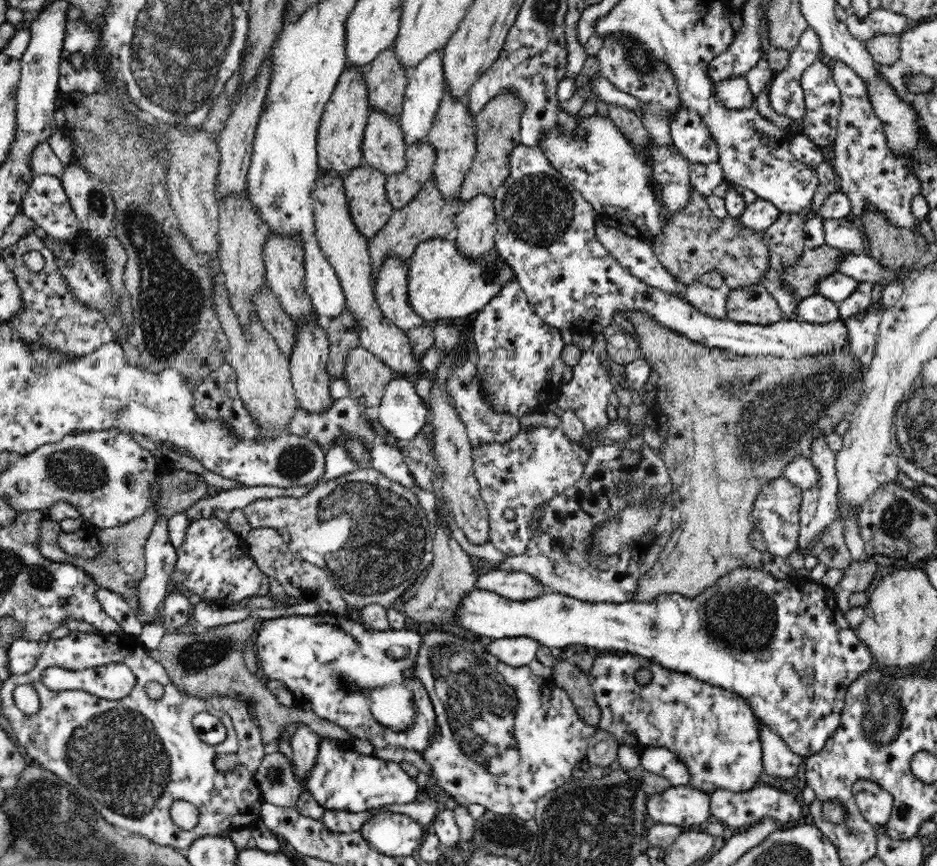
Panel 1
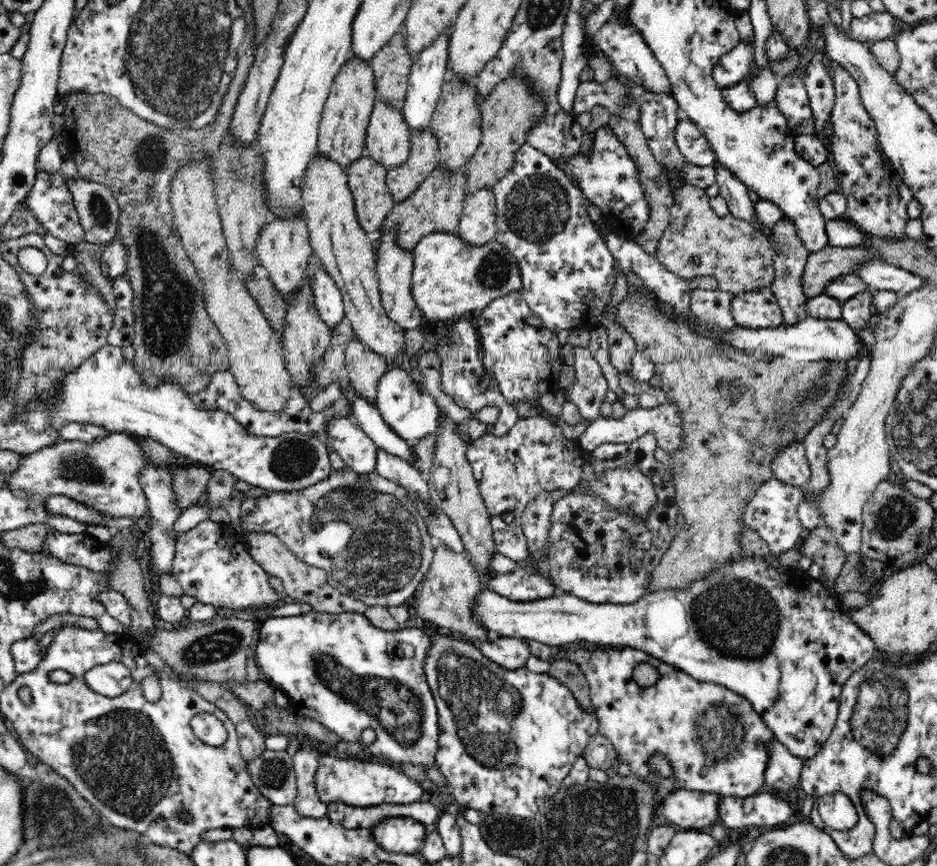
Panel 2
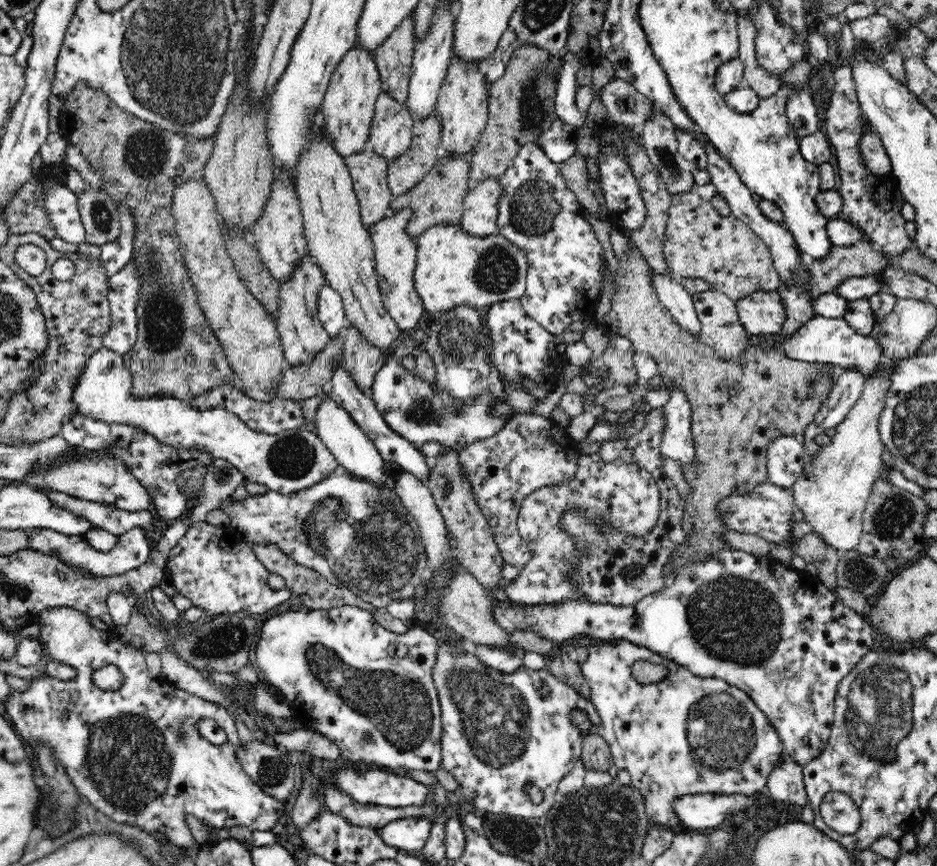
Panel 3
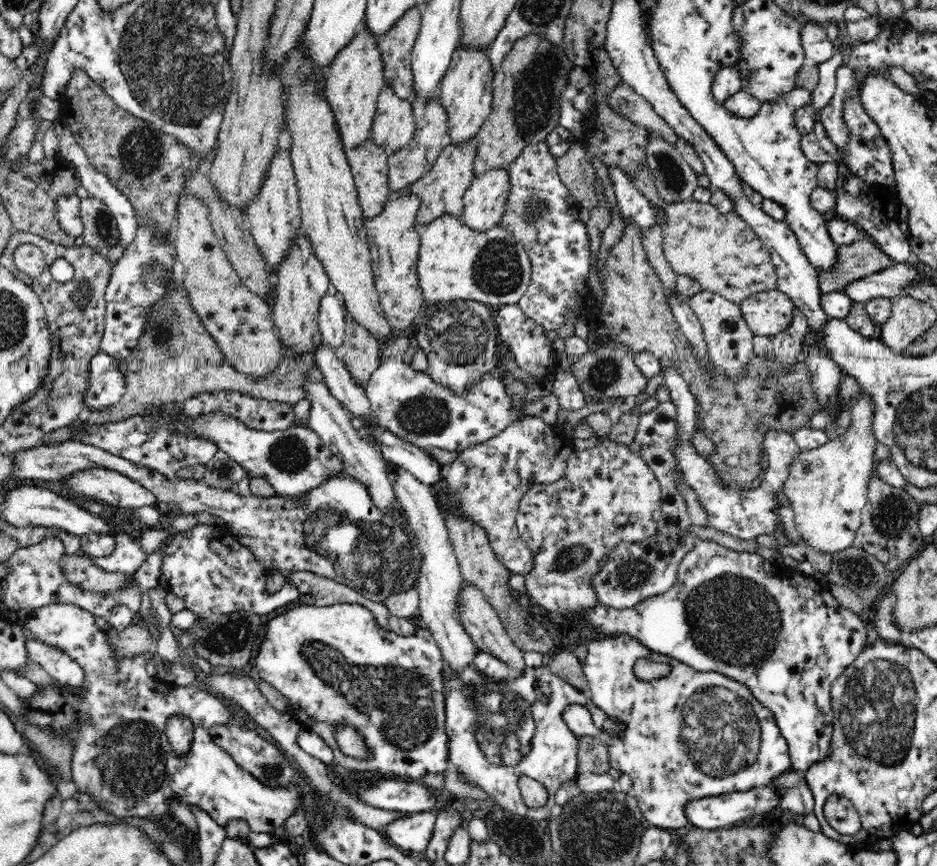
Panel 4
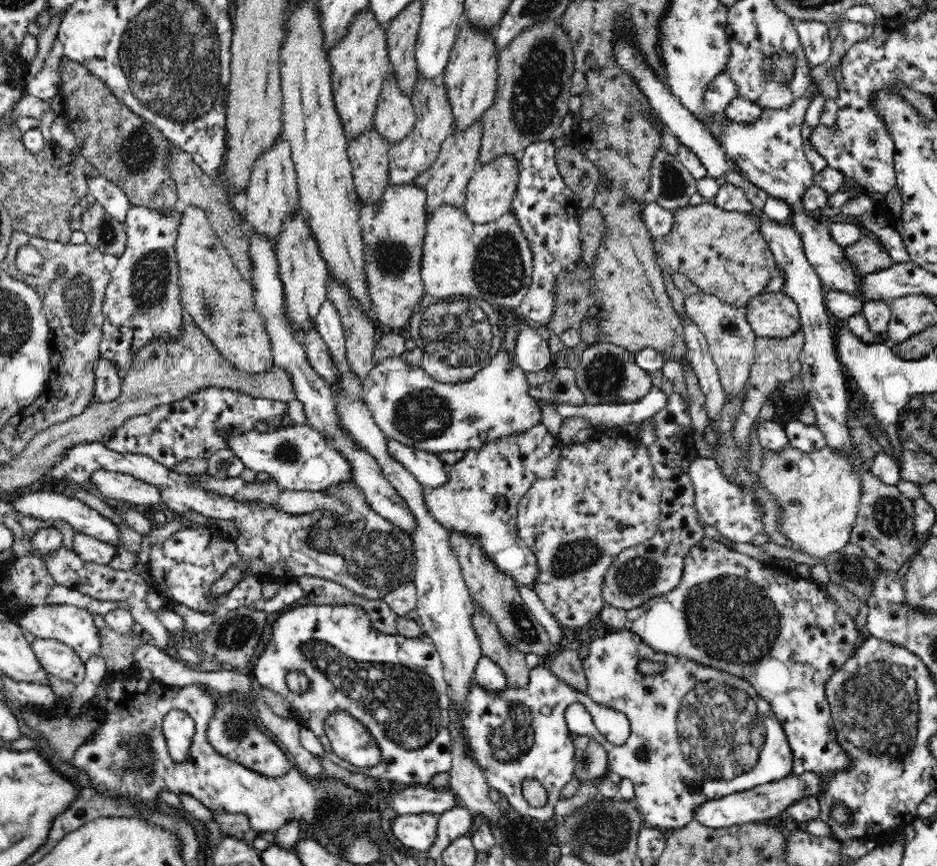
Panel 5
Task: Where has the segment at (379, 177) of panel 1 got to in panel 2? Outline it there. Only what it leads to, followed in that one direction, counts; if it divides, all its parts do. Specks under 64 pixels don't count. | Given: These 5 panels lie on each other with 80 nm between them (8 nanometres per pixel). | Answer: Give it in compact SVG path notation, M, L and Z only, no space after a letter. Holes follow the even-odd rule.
M361 156L352 160L346 173L358 221L364 232L374 236L394 206L387 185L387 169L373 158Z

